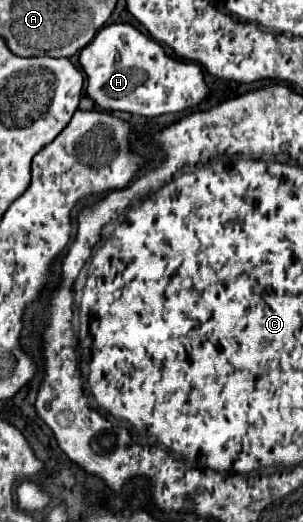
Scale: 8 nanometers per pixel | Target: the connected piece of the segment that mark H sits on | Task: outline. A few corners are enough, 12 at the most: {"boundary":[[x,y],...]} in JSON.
{"boundary":[[131,24],[81,50],[103,108],[161,116],[209,98],[199,64]]}

